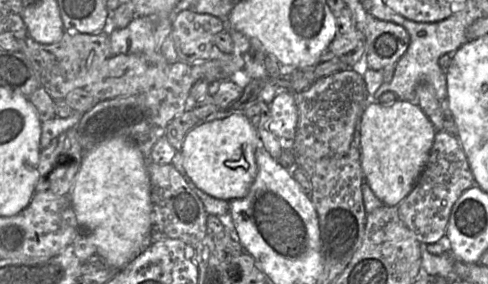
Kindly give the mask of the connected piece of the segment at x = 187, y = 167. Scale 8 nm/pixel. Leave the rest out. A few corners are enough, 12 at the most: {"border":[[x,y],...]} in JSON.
{"border":[[243,112],[200,121],[182,166],[208,195],[247,196],[257,128]]}

